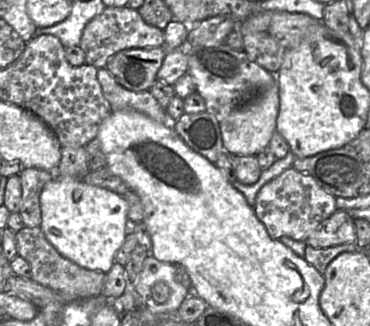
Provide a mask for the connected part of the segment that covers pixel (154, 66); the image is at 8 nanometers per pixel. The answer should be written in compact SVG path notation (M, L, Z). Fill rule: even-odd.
M125 49L114 55L105 66L115 80L124 88L148 91L158 80L157 73L168 49Z

